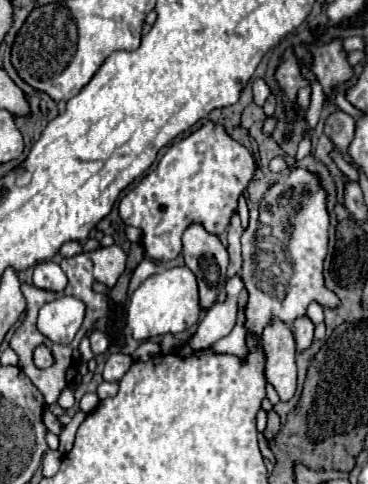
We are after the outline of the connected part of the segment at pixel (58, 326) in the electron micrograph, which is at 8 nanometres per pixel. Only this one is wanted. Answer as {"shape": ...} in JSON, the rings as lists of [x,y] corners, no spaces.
{"shape":[[[62,296],[40,308],[38,330],[55,343],[70,344],[80,328],[76,320],[84,320],[84,314],[86,304],[80,298]]]}

